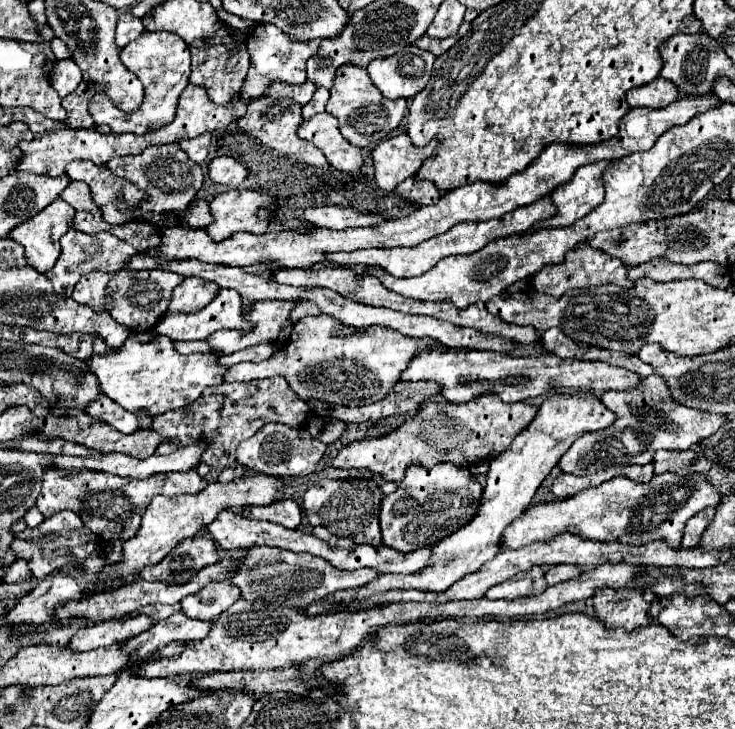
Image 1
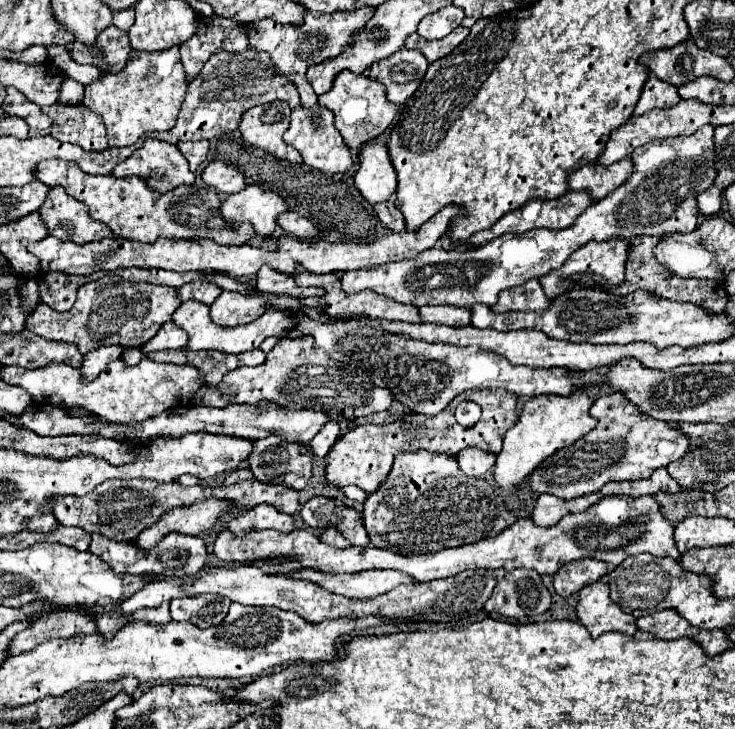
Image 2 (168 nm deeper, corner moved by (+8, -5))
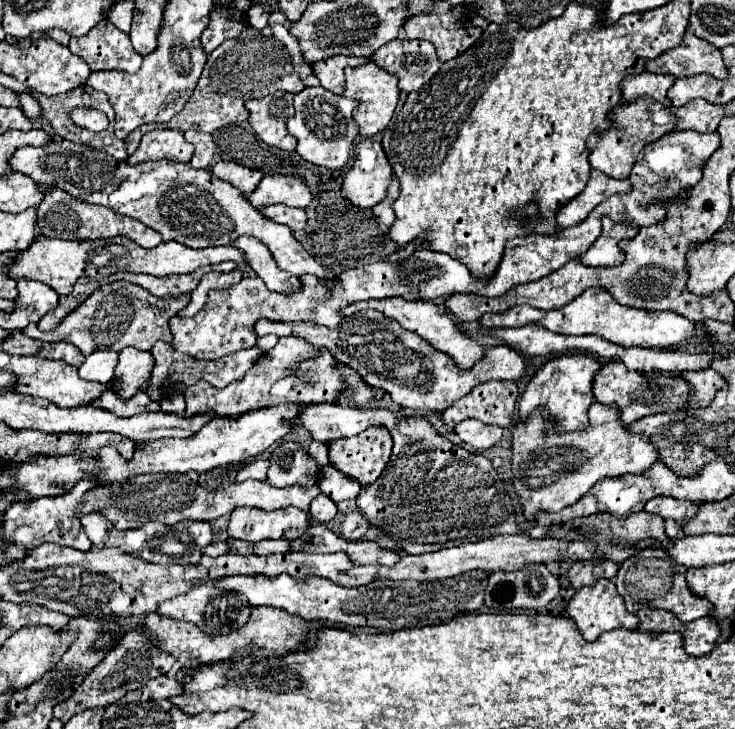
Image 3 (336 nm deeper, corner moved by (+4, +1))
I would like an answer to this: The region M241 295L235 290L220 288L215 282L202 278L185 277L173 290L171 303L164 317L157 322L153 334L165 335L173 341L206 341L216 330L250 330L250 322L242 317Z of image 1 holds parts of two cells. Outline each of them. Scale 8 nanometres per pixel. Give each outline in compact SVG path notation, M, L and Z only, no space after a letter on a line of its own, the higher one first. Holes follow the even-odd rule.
M185 277L183 282L173 290L171 303L166 314L187 313L193 314L202 310L219 294L220 287L215 282L202 278Z
M220 288L219 294L202 310L195 311L193 314L169 313L164 315L154 327L153 334L165 335L173 341L206 341L207 337L213 335L216 330L240 329L247 331L250 330L250 322L243 319L242 307L241 295L232 289Z

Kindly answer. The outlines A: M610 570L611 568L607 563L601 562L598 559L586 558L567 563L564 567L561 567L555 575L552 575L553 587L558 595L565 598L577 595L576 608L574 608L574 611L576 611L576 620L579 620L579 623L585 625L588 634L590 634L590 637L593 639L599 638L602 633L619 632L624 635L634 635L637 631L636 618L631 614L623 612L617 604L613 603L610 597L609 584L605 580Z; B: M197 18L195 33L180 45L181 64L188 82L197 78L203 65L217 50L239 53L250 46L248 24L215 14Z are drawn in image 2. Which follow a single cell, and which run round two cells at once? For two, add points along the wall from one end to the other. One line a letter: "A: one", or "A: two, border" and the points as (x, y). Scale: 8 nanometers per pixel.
A: two, border (604, 579), (594, 580), (586, 584), (577, 594)
B: one

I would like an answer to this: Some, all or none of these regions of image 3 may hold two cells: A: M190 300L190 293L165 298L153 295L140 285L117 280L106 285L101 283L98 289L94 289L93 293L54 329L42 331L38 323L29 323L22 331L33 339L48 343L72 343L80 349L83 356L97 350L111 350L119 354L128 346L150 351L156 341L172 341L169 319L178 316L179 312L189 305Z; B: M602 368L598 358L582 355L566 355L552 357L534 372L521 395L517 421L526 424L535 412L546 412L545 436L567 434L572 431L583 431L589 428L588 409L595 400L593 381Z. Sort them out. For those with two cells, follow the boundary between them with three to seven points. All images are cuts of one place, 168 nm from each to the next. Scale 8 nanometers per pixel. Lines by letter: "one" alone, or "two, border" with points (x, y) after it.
A: one
B: one

